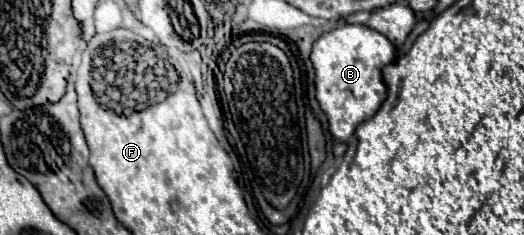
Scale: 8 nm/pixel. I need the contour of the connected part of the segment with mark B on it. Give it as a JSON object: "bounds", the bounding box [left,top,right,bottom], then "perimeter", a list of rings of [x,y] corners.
{"bounds":[311,24,395,142],"perimeter":[[[345,24],[323,34],[311,50],[315,68],[315,98],[327,116],[329,132],[337,142],[347,142],[357,124],[369,120],[385,100],[381,68],[395,60],[395,46],[377,30],[363,24]]]}

